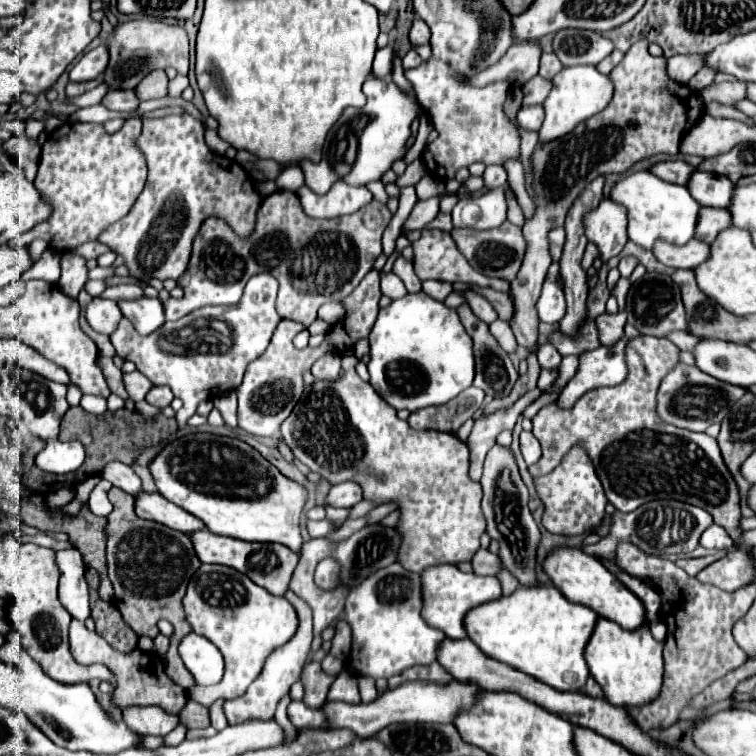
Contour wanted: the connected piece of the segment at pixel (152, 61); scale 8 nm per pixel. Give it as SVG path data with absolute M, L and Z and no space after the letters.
M156 19L128 21L114 29L114 35L106 45L110 47L110 63L104 71L104 81L110 89L134 89L140 79L154 69L174 67L178 73L188 75L188 35L180 25L166 25Z

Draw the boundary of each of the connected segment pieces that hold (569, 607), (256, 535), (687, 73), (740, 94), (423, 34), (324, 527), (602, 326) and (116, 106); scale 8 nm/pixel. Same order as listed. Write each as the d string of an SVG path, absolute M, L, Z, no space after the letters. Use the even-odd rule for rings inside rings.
M518 587L508 597L502 595L484 607L474 607L466 615L466 633L484 655L516 671L526 671L558 691L580 691L590 675L584 661L584 647L596 619L598 615L590 607L570 603L556 587Z
M188 433L170 441L148 465L158 493L178 507L198 517L208 531L242 541L282 543L292 551L302 547L302 511L306 501L306 489L286 479L274 465L270 465L254 447L240 439L212 435L212 433Z
M676 55L668 59L668 75L678 83L688 83L706 65L706 55Z
M726 81L726 83L714 83L700 91L700 99L708 105L710 101L718 101L722 105L734 105L736 101L746 99L746 87L744 81Z
M416 17L414 19L414 25L410 29L410 43L414 47L418 47L418 45L424 45L428 41L430 41L430 27L420 17Z
M324 519L324 521L308 521L306 523L306 531L308 531L310 537L322 537L322 535L328 535L328 533L332 533L336 529L332 527L332 523L328 523Z
M602 313L596 317L596 329L598 329L598 339L604 347L612 347L618 339L624 337L624 325L626 325L626 313Z
M108 91L100 103L110 111L134 111L140 101L134 91Z

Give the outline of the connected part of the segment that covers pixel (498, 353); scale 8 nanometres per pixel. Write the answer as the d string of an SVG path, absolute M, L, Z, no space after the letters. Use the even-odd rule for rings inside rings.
M460 305L456 311L460 315L466 333L474 339L474 357L476 357L474 385L480 387L488 397L494 399L508 397L518 379L518 373L510 357L490 335L488 325L480 321L468 305Z

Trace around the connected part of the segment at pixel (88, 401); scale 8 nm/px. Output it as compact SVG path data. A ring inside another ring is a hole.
M82 395L80 407L92 415L102 415L106 411L106 399L96 397L96 395Z

